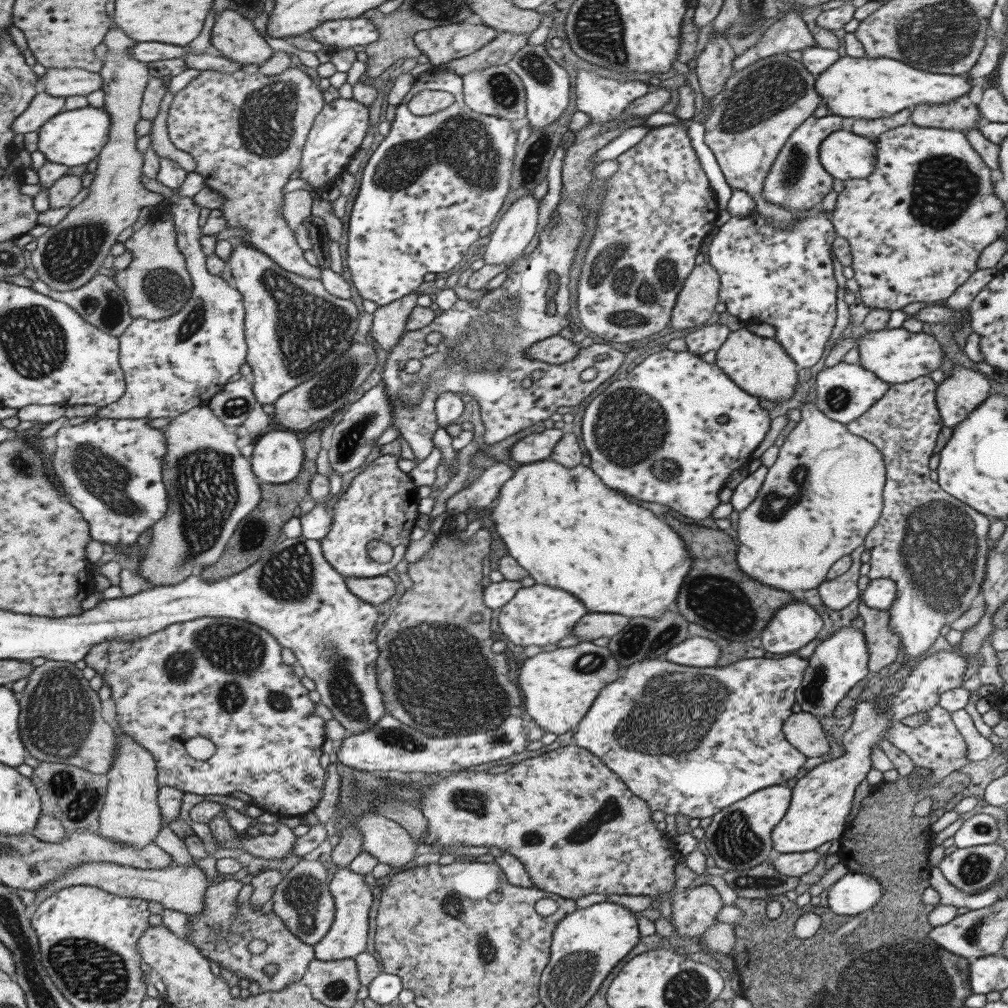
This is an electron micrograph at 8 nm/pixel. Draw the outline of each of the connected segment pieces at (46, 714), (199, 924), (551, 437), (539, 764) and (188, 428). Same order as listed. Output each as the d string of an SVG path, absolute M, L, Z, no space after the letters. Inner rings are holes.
M46 660L30 672L26 687L16 697L20 707L19 736L27 754L38 761L76 766L91 774L106 774L116 755L118 742L113 728L101 717L100 700L89 687L89 681L81 675L81 669L71 662Z
M223 879L207 886L203 893L203 912L187 917L191 931L189 941L203 957L215 962L219 968L231 971L239 979L257 983L260 991L283 990L287 985L300 981L314 959L314 949L295 938L273 912L255 910L255 907L249 906L248 901L235 904L235 897L241 886L242 883L234 879ZM255 939L263 940L266 944L266 949L261 954L251 954L247 950L247 945ZM267 964L276 967L276 974L269 978L263 973Z
M552 427L539 434L529 434L511 447L509 456L513 462L521 465L546 460L551 455L551 448L561 440L564 432L565 429Z
M575 744L560 746L554 750L542 753L533 758L522 760L503 773L491 775L487 771L454 773L441 779L441 781L427 786L420 796L420 808L426 818L426 835L419 838L417 845L436 846L438 848L446 846L496 846L500 850L507 851L514 856L523 866L527 876L530 878L534 887L545 892L556 894L561 898L575 901L585 895L594 895L602 898L609 894L630 894L631 896L656 896L663 892L674 890L673 868L679 855L672 845L671 839L664 839L663 832L657 830L656 822L651 820L651 812L644 800L635 796L624 784L623 781L611 772L600 760L599 757L579 748Z
M206 405L178 414L161 432L167 450L161 459L161 470L163 482L169 484L169 508L151 527L151 540L135 570L151 587L181 582L215 564L235 526L261 500L249 460L235 447L236 436Z

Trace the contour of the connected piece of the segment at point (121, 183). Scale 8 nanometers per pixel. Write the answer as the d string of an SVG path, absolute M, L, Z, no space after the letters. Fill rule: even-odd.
M111 26L104 34L102 43L105 45L106 54L102 58L102 67L98 72L101 76L101 91L104 96L104 109L109 114L110 129L107 142L96 156L97 166L93 170L92 183L88 186L88 193L75 207L66 209L63 220L59 224L50 227L48 231L36 238L36 249L31 251L29 258L31 268L37 274L37 278L46 284L51 290L57 292L67 292L83 286L97 274L97 268L110 251L111 245L117 240L127 227L131 227L137 219L139 211L144 206L157 205L163 198L160 194L147 191L141 185L143 155L137 151L135 141L138 136L135 134L135 125L139 122L139 109L142 101L142 93L147 85L149 74L147 63L139 62L130 57L126 50L131 48L136 42L127 38L125 33Z

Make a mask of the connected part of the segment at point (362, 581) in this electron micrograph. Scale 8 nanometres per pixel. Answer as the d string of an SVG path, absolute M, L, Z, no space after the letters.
M385 575L371 578L344 578L347 590L372 605L378 605L385 602L392 594L395 584Z

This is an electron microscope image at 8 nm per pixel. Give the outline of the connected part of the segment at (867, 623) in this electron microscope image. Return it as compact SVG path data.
M863 601L857 604L857 614L864 624L862 633L867 647L867 670L878 672L895 660L899 652L899 637L888 630L888 612L869 608Z

